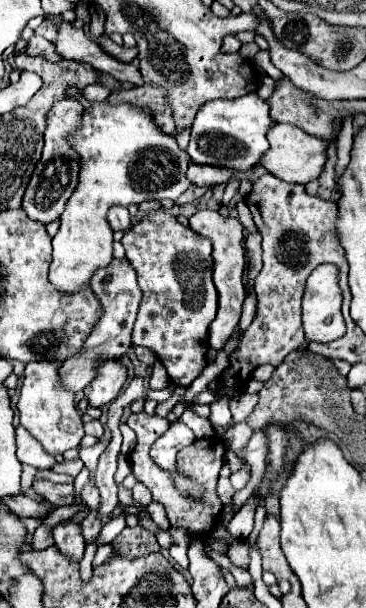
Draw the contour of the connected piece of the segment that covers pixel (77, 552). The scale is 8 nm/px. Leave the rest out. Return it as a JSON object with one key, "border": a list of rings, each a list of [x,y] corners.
{"border":[[[67,522],[67,524],[55,526],[53,528],[53,538],[55,538],[55,546],[59,548],[61,554],[65,554],[65,556],[69,556],[77,562],[83,558],[85,542],[83,542],[83,536],[79,532],[77,522]]]}

